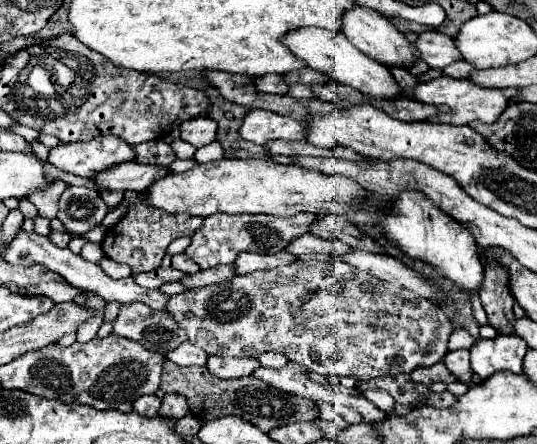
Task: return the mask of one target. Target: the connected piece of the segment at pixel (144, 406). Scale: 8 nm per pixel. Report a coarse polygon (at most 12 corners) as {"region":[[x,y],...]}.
{"region":[[141,396],[133,410],[145,418],[159,414],[161,400],[157,396]]}

